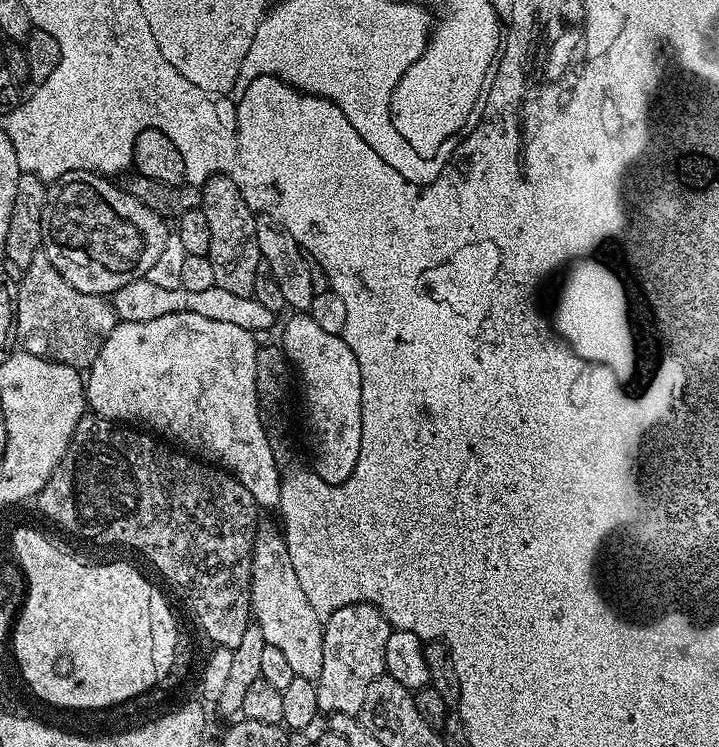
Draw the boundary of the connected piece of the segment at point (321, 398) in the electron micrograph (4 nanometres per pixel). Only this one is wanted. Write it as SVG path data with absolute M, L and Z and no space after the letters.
M292 314L284 324L284 353L292 365L298 384L304 387L308 420L316 435L314 471L328 484L350 478L362 446L362 374L356 350L344 340L322 330L310 314Z

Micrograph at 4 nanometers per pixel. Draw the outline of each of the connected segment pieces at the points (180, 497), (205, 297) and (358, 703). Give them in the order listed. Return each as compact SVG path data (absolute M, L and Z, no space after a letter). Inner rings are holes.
M86 414L78 422L70 446L64 457L60 459L59 466L54 470L54 474L50 474L46 486L42 486L42 488L45 490L44 496L41 496L44 510L50 516L56 517L61 524L68 525L71 530L82 532L85 536L96 537L97 540L128 541L128 544L135 544L136 547L144 549L144 552L148 553L148 556L151 556L152 560L155 560L156 564L160 565L160 568L163 568L164 572L168 574L169 579L180 585L176 596L181 601L184 600L189 614L194 618L195 627L203 625L208 629L208 634L218 642L219 648L234 649L238 646L238 642L242 642L242 634L246 634L250 623L252 544L256 541L258 531L258 523L256 524L258 505L256 499L250 494L250 490L246 490L246 486L242 486L242 482L238 482L229 472L225 472L203 459L193 458L191 455L161 442L155 435L149 434L147 431L137 430L132 426L121 426L119 423L104 420L95 414Z
M147 278L126 282L117 292L111 293L112 309L116 311L116 319L120 322L150 322L154 318L163 318L166 314L189 312L202 314L202 318L214 318L214 322L230 322L230 326L242 326L242 330L253 334L261 334L278 320L277 313L271 312L256 297L230 294L225 288L211 288L210 290L186 290L185 288L171 288L157 286Z
M351 604L332 612L323 621L322 670L316 684L320 712L356 716L366 701L370 682L385 675L386 638L394 631L373 604Z

